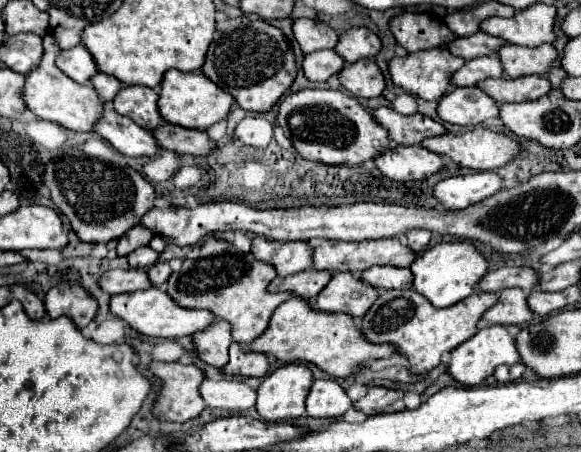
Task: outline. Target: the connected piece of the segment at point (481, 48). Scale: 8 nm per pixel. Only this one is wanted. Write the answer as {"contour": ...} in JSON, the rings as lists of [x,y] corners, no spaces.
{"contour":[[[476,33],[470,37],[458,37],[456,41],[452,41],[450,45],[446,45],[446,49],[466,61],[482,57],[482,55],[496,55],[498,49],[506,45],[506,41],[502,41],[500,37],[488,35],[488,33]]]}

